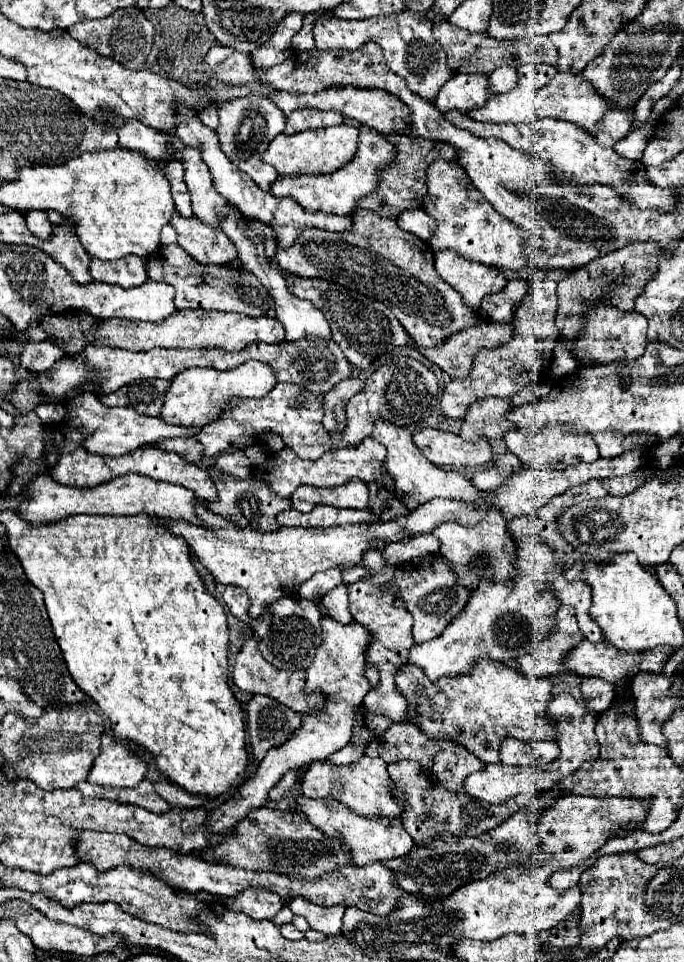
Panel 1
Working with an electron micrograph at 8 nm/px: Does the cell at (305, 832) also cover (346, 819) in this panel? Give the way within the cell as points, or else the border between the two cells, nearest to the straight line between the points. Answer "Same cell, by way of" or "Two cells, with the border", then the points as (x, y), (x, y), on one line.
Two cells, with the border (295, 807), (302, 811), (309, 818), (309, 821), (316, 828), (321, 829), (326, 836), (340, 836), (342, 842), (346, 844), (346, 848), (349, 848)

